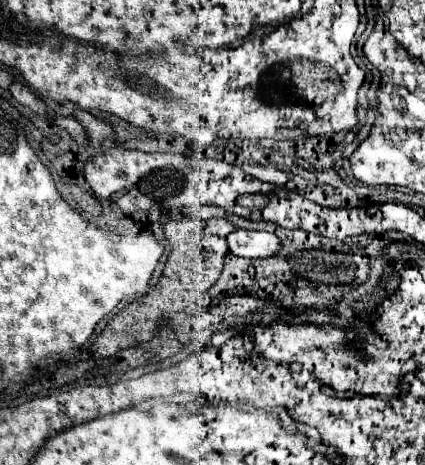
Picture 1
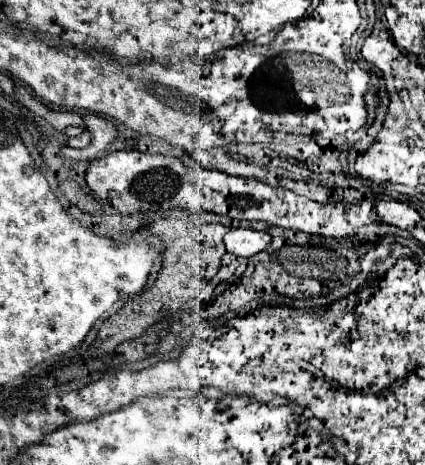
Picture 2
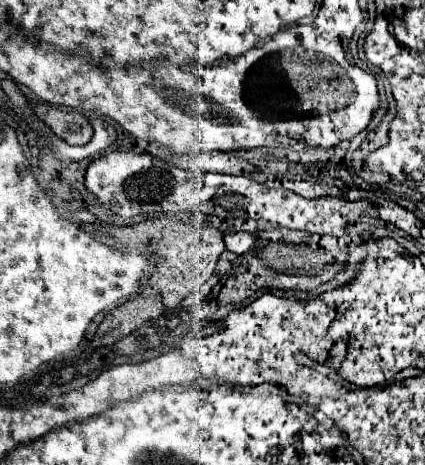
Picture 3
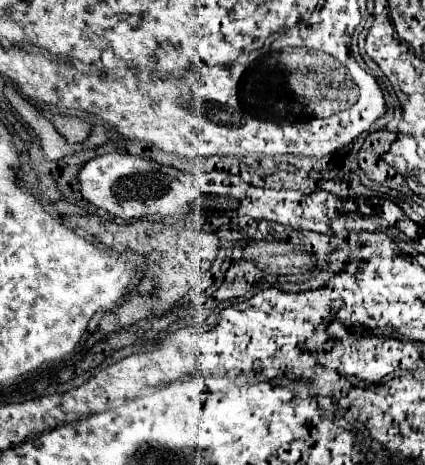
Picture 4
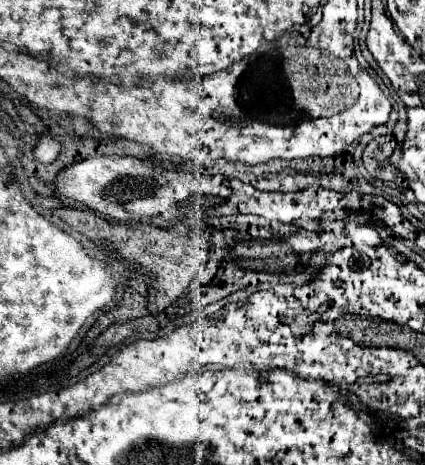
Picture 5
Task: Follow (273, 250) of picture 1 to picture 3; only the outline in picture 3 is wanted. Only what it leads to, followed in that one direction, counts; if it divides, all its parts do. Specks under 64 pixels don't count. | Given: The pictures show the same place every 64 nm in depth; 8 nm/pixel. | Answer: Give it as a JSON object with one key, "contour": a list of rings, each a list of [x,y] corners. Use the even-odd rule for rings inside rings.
{"contour":[[[234,232],[234,234],[224,236],[226,250],[230,250],[238,256],[252,252],[258,246],[258,240],[260,240],[258,234],[252,234],[252,232]]]}

